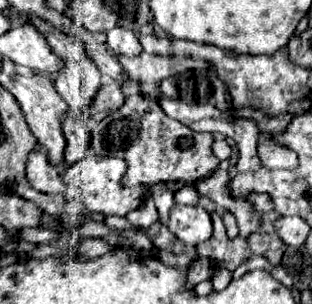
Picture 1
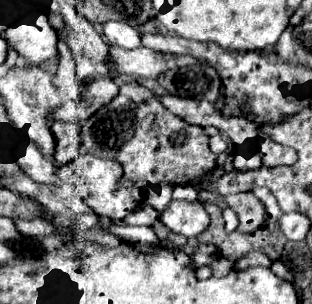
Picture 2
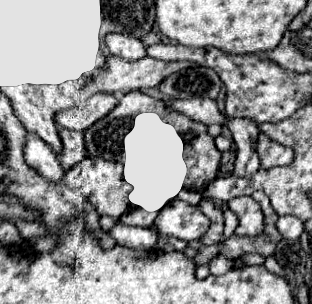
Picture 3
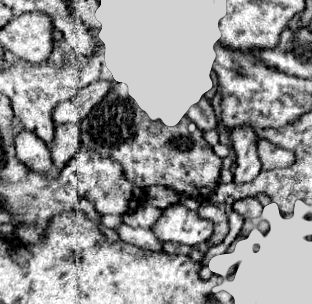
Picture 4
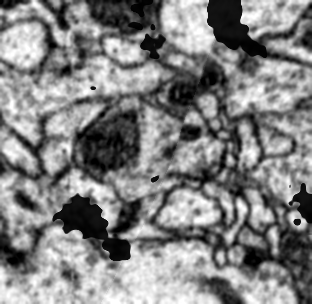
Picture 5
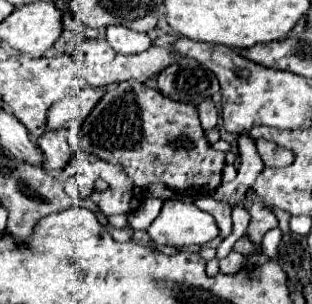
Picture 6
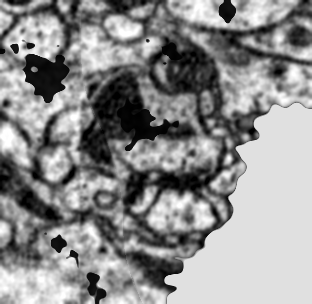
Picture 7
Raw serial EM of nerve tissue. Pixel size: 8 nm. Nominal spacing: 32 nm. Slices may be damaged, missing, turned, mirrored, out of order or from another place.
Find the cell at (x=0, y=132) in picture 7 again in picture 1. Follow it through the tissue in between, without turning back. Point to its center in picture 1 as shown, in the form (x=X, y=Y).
(x=38, y=170)

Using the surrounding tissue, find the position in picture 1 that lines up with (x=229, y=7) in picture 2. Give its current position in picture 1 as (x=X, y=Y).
(x=227, y=8)

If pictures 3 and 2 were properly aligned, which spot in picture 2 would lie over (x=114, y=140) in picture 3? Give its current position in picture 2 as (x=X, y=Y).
(x=114, y=134)

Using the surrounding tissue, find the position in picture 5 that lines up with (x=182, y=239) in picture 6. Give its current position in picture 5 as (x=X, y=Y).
(x=191, y=224)

